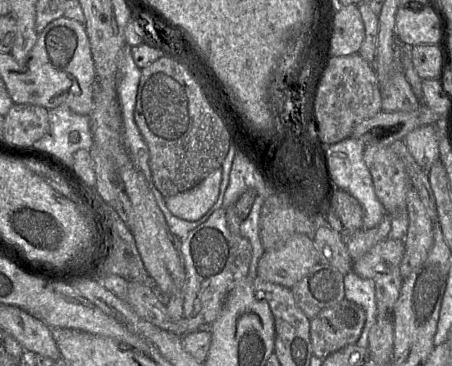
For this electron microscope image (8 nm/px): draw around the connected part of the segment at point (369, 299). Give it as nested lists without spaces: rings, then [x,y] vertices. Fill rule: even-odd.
[[[350,271],[344,276],[344,289],[345,299],[361,306],[366,312],[365,325],[355,344],[362,348],[368,348],[369,331],[377,317],[375,280],[361,278]]]

